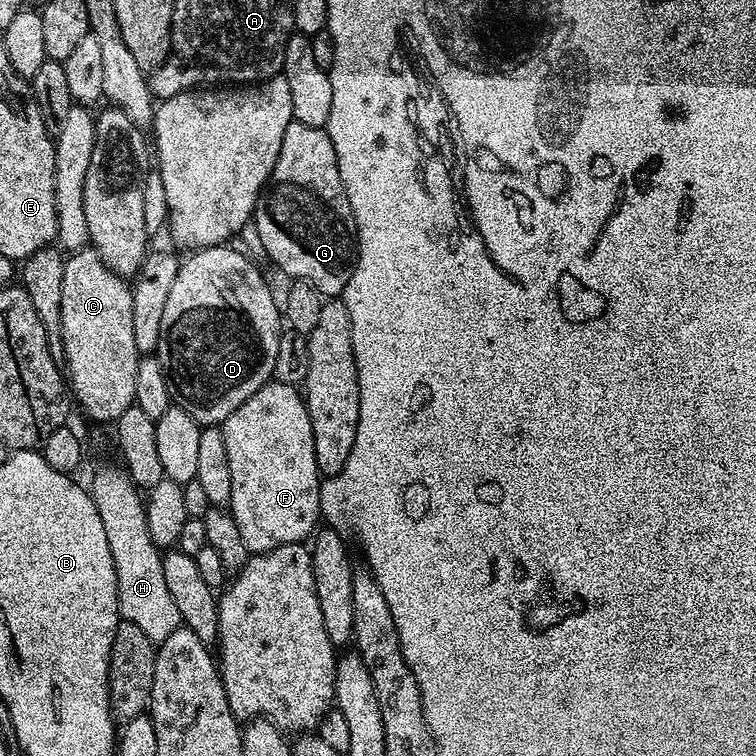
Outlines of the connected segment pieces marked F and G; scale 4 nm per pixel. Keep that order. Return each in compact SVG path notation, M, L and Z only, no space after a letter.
M269 382L262 385L234 410L234 414L224 419L222 431L226 459L230 461L230 511L234 522L238 522L242 542L246 542L249 553L269 552L278 546L307 541L317 527L316 520L321 519L322 477L314 458L314 434L301 389L295 384Z
M297 120L286 126L278 162L256 199L255 224L265 254L288 278L314 285L325 298L343 293L356 265L356 223L338 174L334 142L325 129L302 126Z

